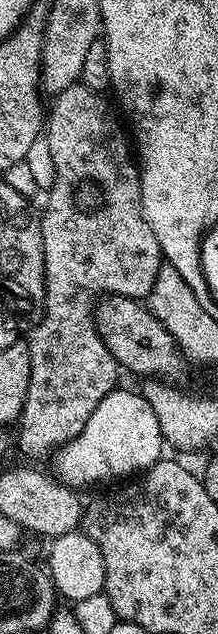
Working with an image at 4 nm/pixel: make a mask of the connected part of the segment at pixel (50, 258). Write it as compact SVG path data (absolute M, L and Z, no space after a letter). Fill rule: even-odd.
M76 81L69 89L59 92L54 96L52 105L45 115L45 138L49 141L49 154L53 156L53 169L55 170L55 180L49 189L51 200L47 203L47 208L41 211L39 224L41 225L41 245L45 249L45 301L39 324L31 331L31 339L26 340L27 352L29 353L29 389L25 393L25 401L23 402L23 412L18 417L17 428L19 427L19 443L17 439L17 451L23 455L28 455L31 459L39 459L46 451L54 452L56 449L63 447L70 439L77 437L77 433L81 433L81 429L85 429L85 425L89 421L89 417L93 413L93 409L97 409L97 405L101 405L101 401L105 401L105 397L110 391L116 390L115 383L121 376L121 368L118 361L113 357L113 353L109 353L109 349L105 345L105 341L99 336L99 330L95 328L95 308L97 306L97 297L106 297L108 295L124 295L130 299L146 300L150 296L153 285L157 281L157 273L160 267L164 266L165 260L161 249L157 245L157 237L153 237L153 229L149 225L149 221L143 212L143 202L141 201L141 185L139 184L139 167L136 160L133 158L133 147L123 136L123 131L119 128L119 123L115 120L115 115L111 112L109 104L103 100L104 96L100 92L89 89L82 83ZM77 183L96 183L103 190L103 204L96 211L82 211L75 204L75 184Z

